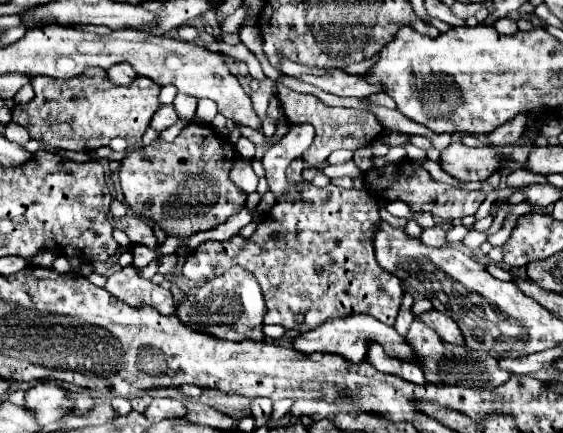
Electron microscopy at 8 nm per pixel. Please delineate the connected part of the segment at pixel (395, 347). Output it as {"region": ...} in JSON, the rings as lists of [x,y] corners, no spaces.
{"region":[[[349,316],[347,320],[329,320],[327,324],[315,328],[313,332],[305,332],[301,334],[293,346],[295,350],[303,352],[303,354],[313,354],[313,352],[321,352],[321,354],[337,354],[349,362],[365,362],[367,360],[367,346],[371,342],[377,342],[383,346],[385,354],[387,356],[393,356],[393,358],[399,358],[399,360],[405,360],[405,362],[413,362],[413,364],[419,364],[419,358],[415,354],[415,350],[409,346],[407,338],[397,334],[393,326],[387,326],[379,320],[375,320],[373,316]]]}

